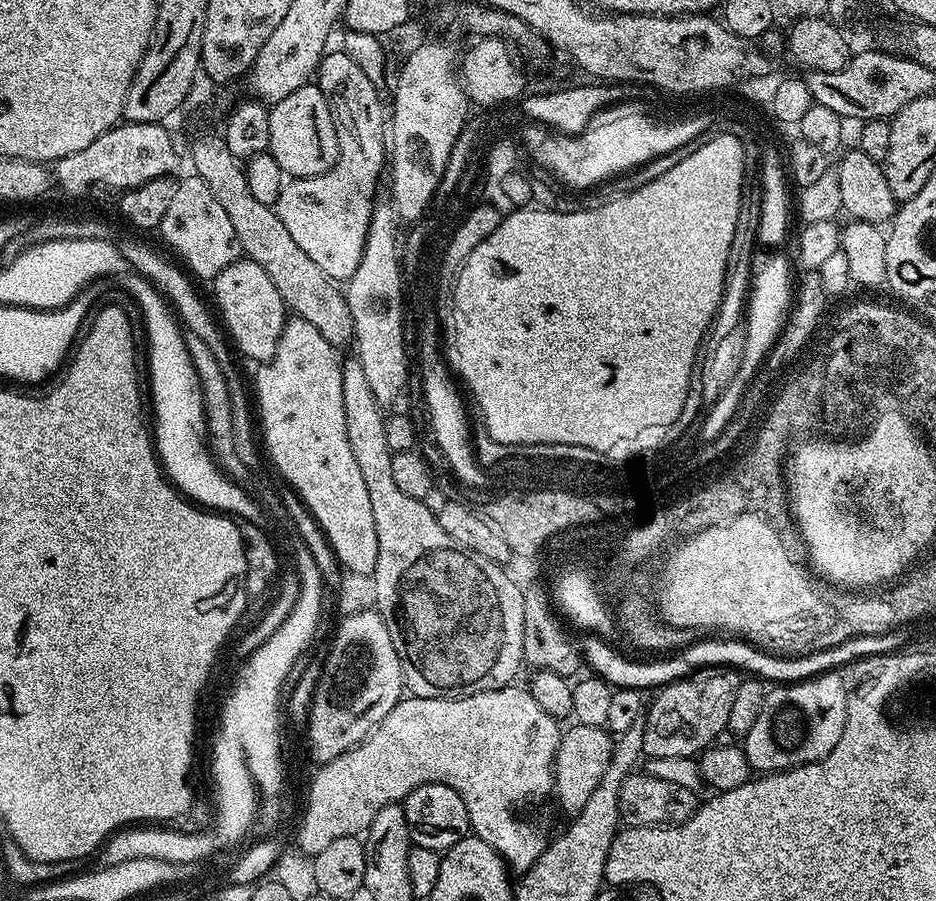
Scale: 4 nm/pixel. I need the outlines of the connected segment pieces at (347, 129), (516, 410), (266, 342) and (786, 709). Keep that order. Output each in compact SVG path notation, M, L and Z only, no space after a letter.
M336 50L336 52L329 51L325 55L324 59L320 61L320 67L318 69L318 83L321 90L324 92L324 97L328 99L328 105L330 106L330 114L334 118L334 130L338 134L338 158L336 159L336 165L330 169L326 174L321 176L301 176L299 178L292 178L285 183L282 191L278 194L274 209L278 218L281 219L283 226L286 226L287 233L294 238L295 242L298 242L298 247L306 252L307 257L311 261L316 262L329 277L329 279L335 282L347 282L354 274L354 270L358 270L358 262L362 262L362 250L366 246L366 234L368 233L368 227L370 226L370 218L372 217L372 209L374 207L374 201L376 196L376 183L380 180L380 171L385 171L386 168L386 104L380 101L380 95L382 95L381 89L376 88L373 82L370 82L370 78L362 72L361 67L357 65L344 53L343 50Z
M724 130L714 138L714 142L702 146L679 166L674 166L674 170L662 174L662 178L646 182L646 186L613 195L613 200L597 208L580 208L577 212L535 206L517 208L501 219L498 230L494 230L486 242L474 246L456 273L450 293L450 304L456 307L452 312L451 367L454 372L456 367L465 386L472 391L493 445L562 443L571 447L588 447L604 454L604 444L610 444L612 438L620 437L623 432L633 432L653 422L667 422L671 416L682 414L682 401L687 398L691 386L691 368L698 362L699 356L696 355L700 352L700 343L713 327L723 294L727 255L734 242L734 226L738 222L743 177L742 142Z
M247 258L230 262L226 270L214 277L216 284L216 304L220 307L219 319L224 319L223 327L228 327L227 335L232 335L231 343L236 343L235 351L249 356L255 362L270 360L280 341L286 323L286 307L270 275L258 264Z
M815 675L787 686L776 686L765 695L754 726L742 738L746 758L757 773L785 772L800 764L818 762L838 746L846 726L848 690L845 681L834 675Z

